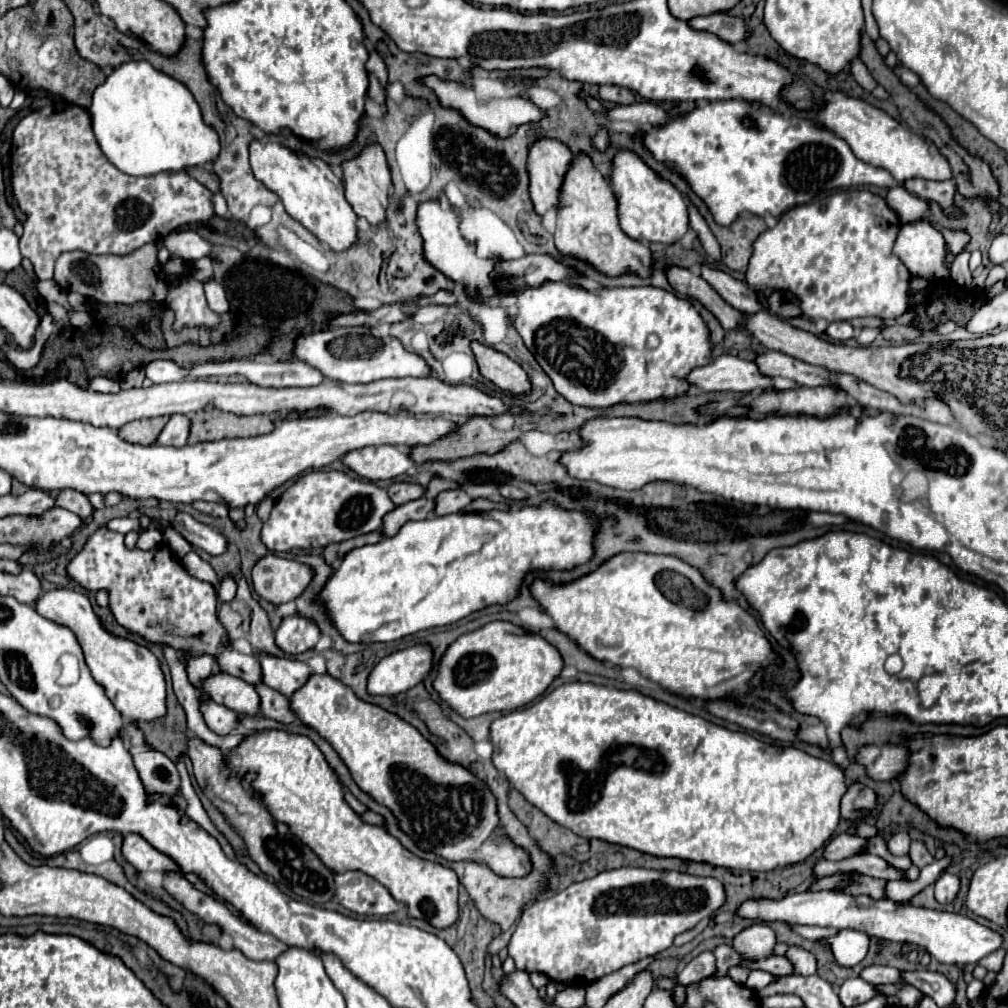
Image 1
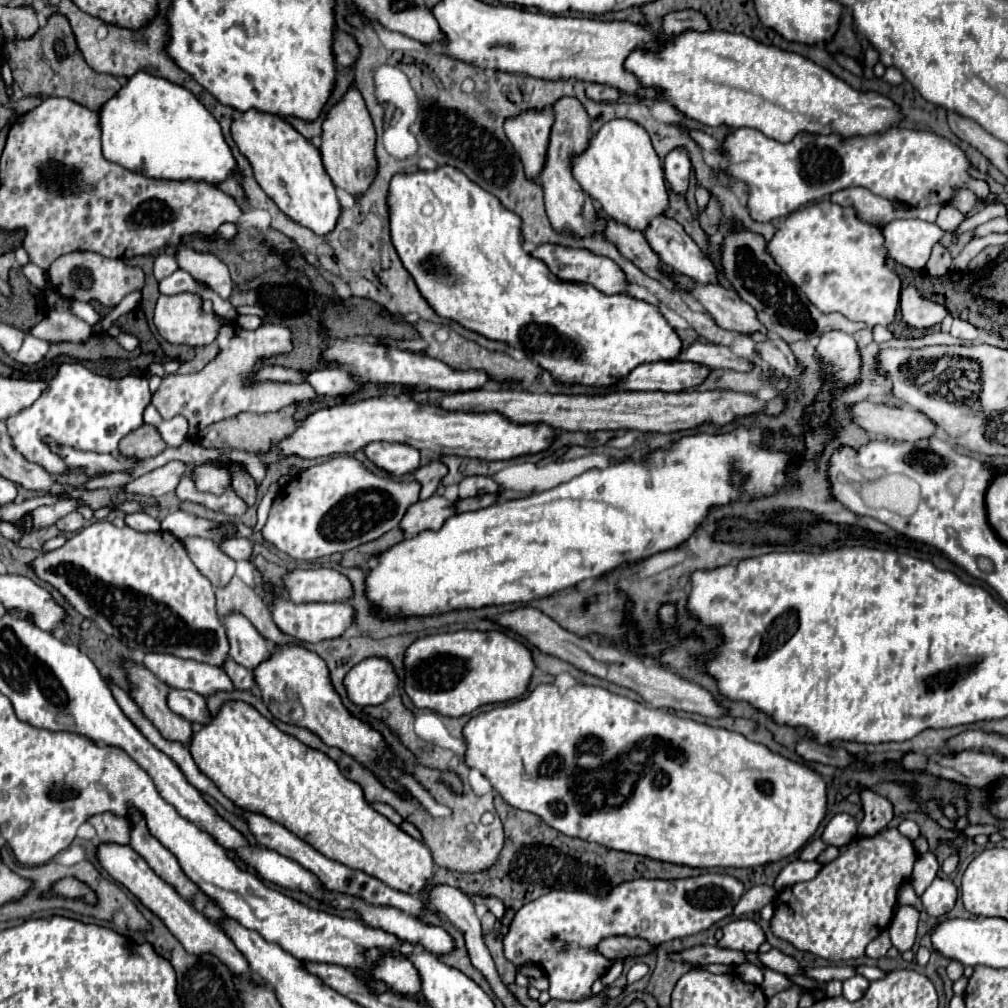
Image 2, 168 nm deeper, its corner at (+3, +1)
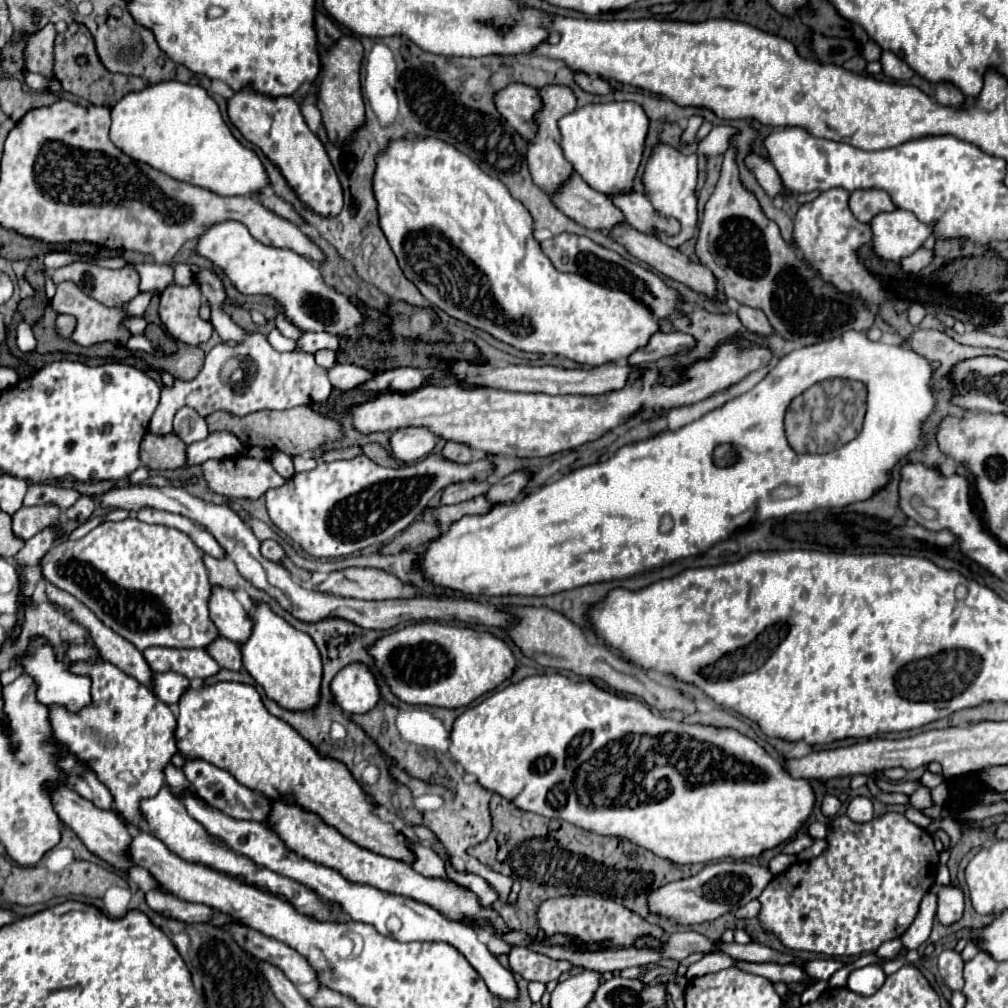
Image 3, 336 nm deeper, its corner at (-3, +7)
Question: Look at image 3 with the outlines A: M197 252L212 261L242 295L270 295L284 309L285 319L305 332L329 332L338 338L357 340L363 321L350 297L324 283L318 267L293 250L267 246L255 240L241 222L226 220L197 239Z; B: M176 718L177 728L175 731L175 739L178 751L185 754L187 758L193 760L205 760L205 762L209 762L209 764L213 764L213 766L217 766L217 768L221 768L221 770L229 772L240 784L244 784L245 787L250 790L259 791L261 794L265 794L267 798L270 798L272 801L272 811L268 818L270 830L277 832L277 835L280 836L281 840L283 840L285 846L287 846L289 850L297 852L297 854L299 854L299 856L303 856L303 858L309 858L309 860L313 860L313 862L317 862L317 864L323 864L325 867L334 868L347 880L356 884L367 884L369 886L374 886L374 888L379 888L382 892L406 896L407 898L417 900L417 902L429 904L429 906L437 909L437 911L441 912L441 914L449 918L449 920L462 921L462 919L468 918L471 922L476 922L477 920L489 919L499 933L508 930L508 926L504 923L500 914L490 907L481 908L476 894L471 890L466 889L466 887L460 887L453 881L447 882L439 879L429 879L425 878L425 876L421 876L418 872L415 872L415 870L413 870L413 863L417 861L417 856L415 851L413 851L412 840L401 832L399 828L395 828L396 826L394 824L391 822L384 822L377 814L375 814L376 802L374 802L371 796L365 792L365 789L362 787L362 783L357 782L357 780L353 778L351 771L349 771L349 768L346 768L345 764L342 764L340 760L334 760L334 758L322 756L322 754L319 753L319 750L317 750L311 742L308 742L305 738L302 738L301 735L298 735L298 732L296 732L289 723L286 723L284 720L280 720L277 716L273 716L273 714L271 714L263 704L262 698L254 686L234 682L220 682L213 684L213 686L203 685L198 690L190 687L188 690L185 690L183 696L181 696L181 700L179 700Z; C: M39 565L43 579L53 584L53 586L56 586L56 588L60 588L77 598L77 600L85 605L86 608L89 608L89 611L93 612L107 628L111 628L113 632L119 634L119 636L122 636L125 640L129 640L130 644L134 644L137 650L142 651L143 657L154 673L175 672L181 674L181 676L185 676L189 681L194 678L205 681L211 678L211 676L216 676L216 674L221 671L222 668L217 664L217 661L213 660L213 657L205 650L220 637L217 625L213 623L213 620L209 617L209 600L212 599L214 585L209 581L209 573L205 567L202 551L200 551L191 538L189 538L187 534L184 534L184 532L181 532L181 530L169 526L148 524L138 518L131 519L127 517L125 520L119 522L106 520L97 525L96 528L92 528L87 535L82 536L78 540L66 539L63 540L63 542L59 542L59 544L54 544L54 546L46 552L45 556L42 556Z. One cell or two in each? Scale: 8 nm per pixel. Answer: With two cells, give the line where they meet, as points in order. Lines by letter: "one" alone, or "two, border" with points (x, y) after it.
A: one
B: two, border (272, 801), (280, 799), (300, 805), (361, 847), (404, 861), (412, 867)
C: two, border (204, 650), (201, 648), (177, 648), (155, 645), (149, 646), (142, 651)

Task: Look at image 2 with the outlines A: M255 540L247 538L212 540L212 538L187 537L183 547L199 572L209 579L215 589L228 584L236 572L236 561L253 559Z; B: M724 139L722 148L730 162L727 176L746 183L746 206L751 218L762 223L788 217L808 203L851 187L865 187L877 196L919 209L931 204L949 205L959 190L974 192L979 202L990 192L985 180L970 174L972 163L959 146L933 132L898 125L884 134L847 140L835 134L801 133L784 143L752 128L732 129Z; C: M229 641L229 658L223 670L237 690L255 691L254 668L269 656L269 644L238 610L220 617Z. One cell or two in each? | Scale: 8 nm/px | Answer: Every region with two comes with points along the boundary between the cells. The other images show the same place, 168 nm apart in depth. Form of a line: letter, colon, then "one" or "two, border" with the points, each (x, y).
A: two, border (217, 540), (215, 543), (231, 558), (236, 560)
B: one
C: two, border (229, 657), (241, 665), (252, 671)

